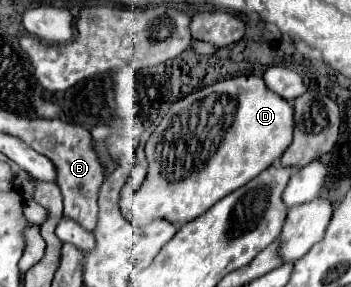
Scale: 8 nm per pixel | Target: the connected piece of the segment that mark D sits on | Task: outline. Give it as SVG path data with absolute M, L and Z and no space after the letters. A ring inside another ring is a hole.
M260 76L228 78L178 100L154 130L156 140L146 142L148 174L142 186L134 192L122 188L124 218L136 226L158 218L172 224L198 218L284 154L292 140L292 114L292 104L274 96Z

